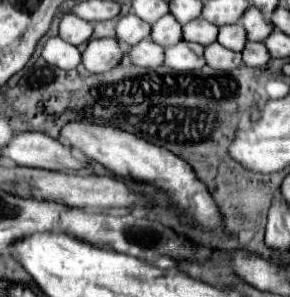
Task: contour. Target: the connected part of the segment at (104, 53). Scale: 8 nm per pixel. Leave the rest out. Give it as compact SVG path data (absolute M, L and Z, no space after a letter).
M114 38L90 40L82 52L82 64L88 72L108 72L120 60L122 60L122 50Z

